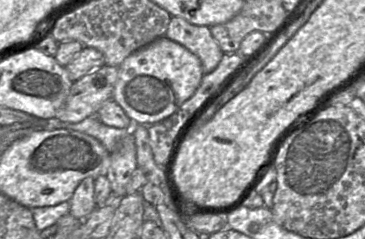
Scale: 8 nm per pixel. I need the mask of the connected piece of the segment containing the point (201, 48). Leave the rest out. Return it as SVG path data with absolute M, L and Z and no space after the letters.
M171 17L165 36L195 54L201 61L204 74L212 72L224 55L224 52L213 38L209 27L193 25L181 17Z

